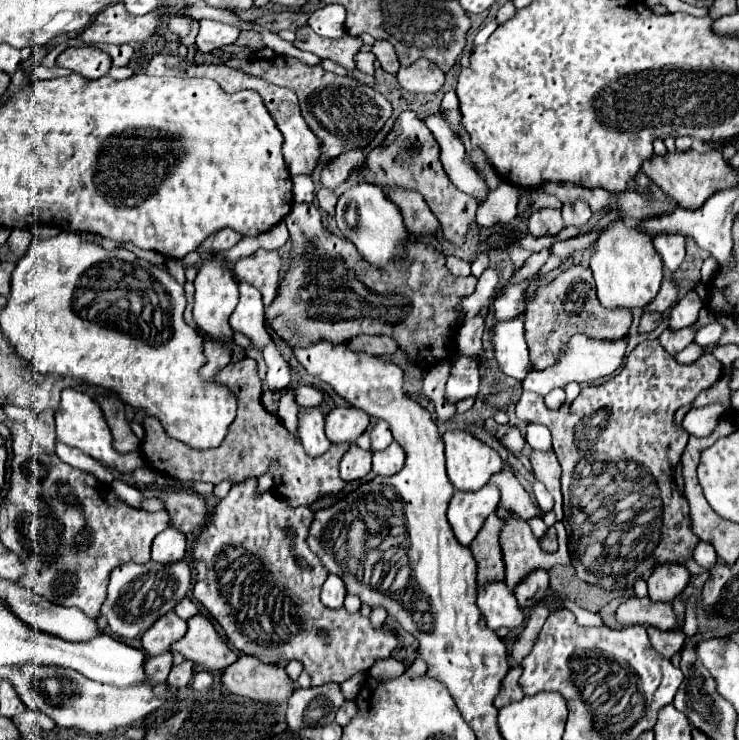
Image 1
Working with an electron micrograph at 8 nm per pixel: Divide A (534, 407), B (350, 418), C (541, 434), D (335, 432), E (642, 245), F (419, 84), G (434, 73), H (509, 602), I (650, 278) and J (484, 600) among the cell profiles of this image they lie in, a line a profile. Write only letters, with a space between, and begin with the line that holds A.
A
B D
C
E I
F G
H J

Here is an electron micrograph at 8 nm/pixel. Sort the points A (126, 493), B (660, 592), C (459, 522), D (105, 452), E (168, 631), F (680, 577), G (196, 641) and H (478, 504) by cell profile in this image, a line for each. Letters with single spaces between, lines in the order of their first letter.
A
B F
C H
D
E
G

